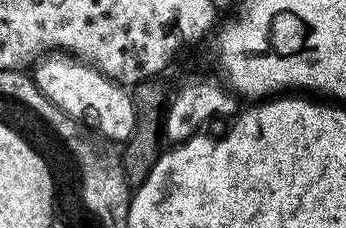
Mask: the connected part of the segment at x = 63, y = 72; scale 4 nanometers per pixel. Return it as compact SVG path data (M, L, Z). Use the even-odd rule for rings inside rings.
M53 51L38 60L33 78L39 86L39 91L45 93L45 97L55 108L62 111L64 116L71 118L72 115L73 118L88 123L93 130L104 135L104 140L112 139L116 145L122 145L133 133L135 100L132 92L122 83L116 83L114 79L98 71L90 63L62 51Z

